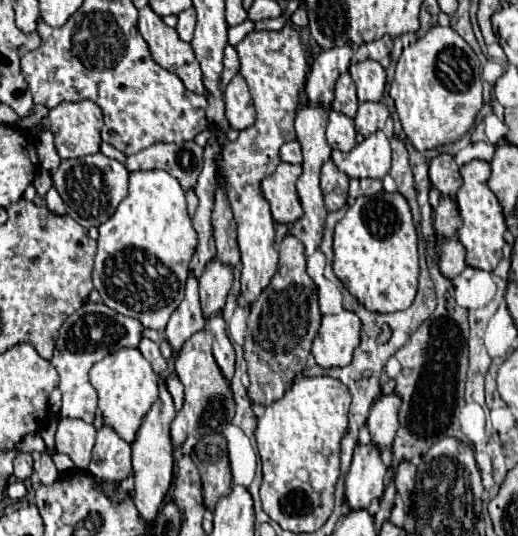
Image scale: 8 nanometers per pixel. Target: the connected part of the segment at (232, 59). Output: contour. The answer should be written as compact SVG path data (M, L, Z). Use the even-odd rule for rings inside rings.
M228 44L228 46L226 46L226 50L224 50L222 66L224 66L224 70L222 70L222 74L220 74L220 86L224 88L224 86L232 80L232 76L238 72L238 68L240 68L236 48L234 48L234 46L230 46L230 44Z

